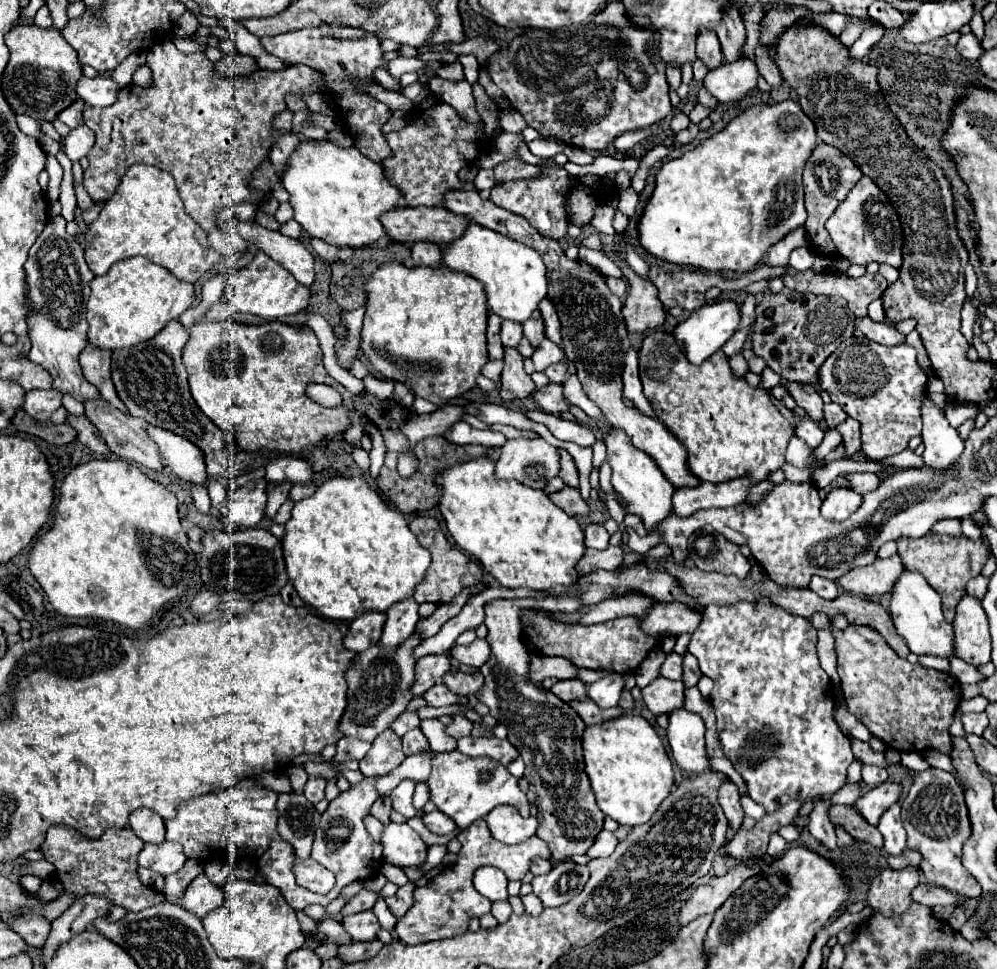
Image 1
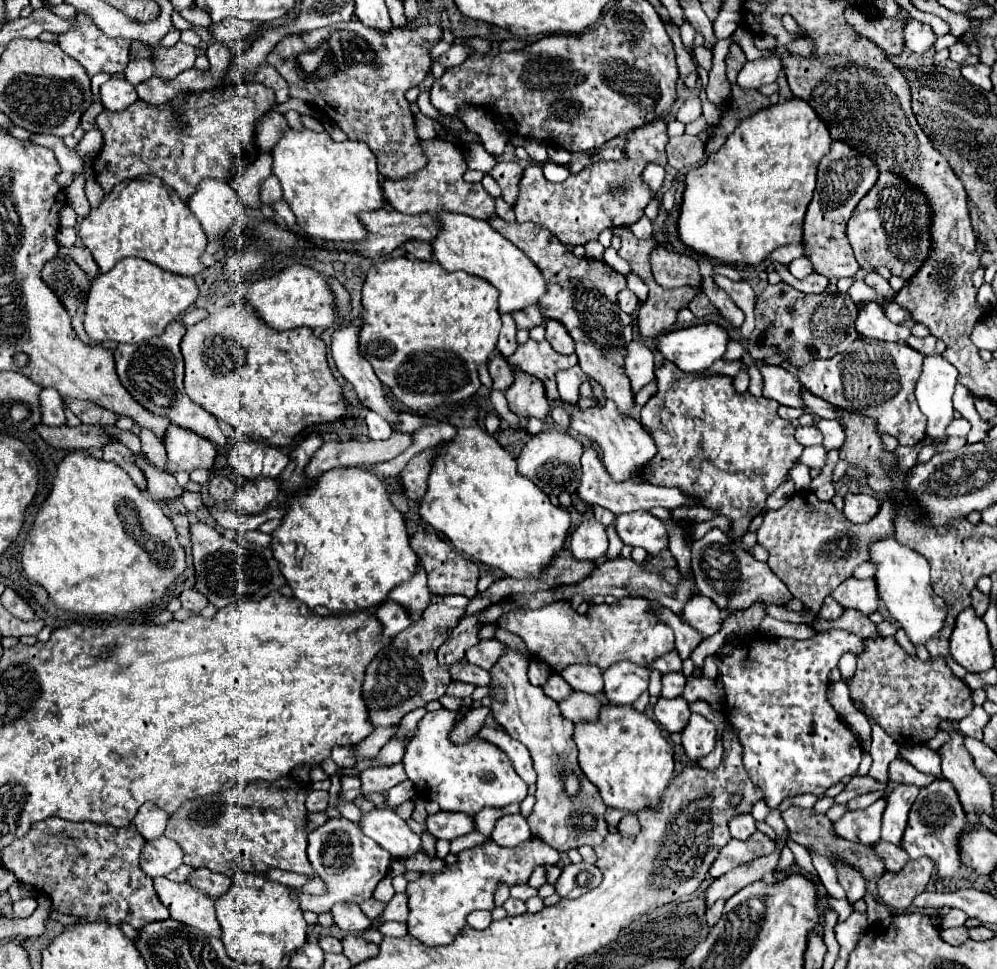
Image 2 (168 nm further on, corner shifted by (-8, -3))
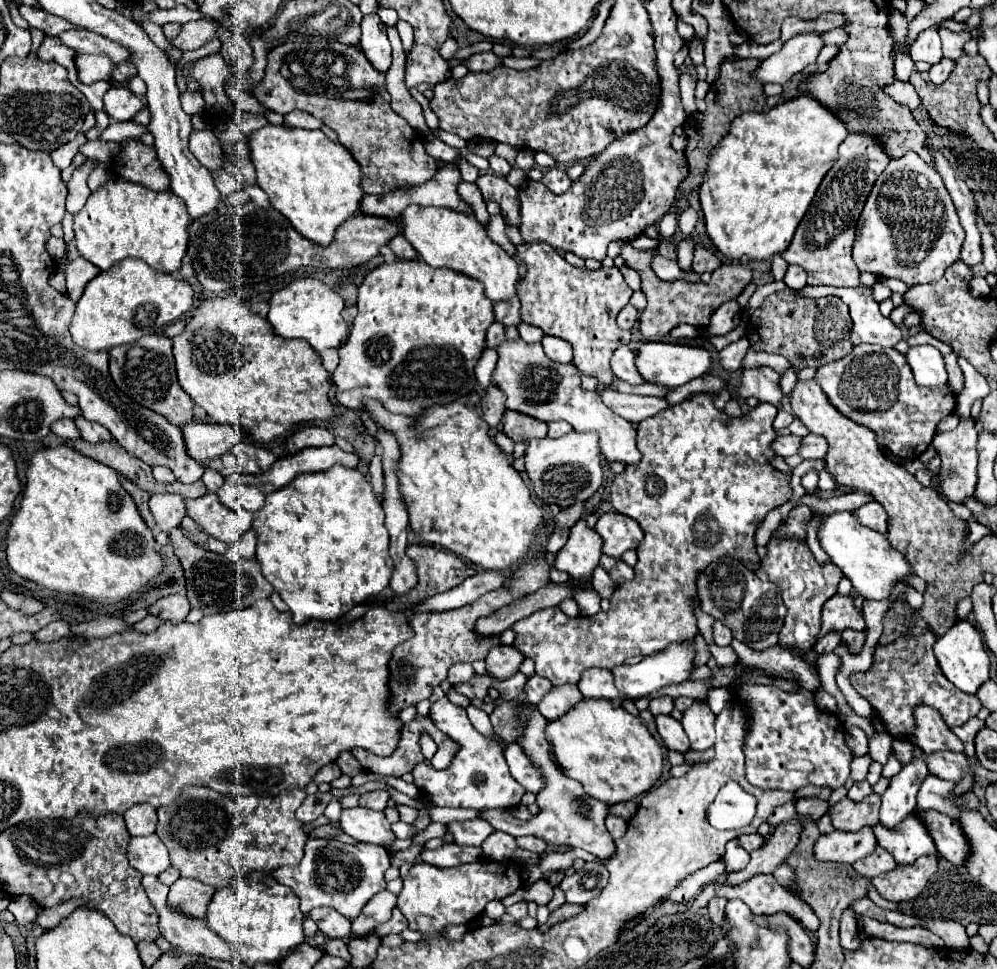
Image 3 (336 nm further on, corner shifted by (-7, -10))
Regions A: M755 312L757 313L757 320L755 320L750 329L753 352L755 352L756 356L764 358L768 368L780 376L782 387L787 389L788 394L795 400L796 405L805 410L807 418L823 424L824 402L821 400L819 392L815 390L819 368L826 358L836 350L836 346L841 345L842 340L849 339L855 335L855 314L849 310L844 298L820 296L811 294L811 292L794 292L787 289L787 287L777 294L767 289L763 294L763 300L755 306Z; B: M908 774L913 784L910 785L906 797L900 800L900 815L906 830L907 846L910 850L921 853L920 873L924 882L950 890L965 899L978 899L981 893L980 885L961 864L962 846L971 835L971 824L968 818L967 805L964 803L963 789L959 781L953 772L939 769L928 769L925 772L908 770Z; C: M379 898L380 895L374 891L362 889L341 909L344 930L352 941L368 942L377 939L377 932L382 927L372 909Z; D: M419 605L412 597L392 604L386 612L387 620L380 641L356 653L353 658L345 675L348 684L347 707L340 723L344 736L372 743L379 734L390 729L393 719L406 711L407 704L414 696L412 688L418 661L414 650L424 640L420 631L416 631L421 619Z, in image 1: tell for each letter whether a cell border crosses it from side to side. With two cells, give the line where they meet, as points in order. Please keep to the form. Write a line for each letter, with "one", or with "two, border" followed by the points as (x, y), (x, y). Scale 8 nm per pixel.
A: two, border (782, 381), (798, 381), (814, 385)
B: one
C: two, border (371, 910), (365, 909), (343, 916)
D: two, border (415, 631), (393, 648), (384, 647), (378, 642)

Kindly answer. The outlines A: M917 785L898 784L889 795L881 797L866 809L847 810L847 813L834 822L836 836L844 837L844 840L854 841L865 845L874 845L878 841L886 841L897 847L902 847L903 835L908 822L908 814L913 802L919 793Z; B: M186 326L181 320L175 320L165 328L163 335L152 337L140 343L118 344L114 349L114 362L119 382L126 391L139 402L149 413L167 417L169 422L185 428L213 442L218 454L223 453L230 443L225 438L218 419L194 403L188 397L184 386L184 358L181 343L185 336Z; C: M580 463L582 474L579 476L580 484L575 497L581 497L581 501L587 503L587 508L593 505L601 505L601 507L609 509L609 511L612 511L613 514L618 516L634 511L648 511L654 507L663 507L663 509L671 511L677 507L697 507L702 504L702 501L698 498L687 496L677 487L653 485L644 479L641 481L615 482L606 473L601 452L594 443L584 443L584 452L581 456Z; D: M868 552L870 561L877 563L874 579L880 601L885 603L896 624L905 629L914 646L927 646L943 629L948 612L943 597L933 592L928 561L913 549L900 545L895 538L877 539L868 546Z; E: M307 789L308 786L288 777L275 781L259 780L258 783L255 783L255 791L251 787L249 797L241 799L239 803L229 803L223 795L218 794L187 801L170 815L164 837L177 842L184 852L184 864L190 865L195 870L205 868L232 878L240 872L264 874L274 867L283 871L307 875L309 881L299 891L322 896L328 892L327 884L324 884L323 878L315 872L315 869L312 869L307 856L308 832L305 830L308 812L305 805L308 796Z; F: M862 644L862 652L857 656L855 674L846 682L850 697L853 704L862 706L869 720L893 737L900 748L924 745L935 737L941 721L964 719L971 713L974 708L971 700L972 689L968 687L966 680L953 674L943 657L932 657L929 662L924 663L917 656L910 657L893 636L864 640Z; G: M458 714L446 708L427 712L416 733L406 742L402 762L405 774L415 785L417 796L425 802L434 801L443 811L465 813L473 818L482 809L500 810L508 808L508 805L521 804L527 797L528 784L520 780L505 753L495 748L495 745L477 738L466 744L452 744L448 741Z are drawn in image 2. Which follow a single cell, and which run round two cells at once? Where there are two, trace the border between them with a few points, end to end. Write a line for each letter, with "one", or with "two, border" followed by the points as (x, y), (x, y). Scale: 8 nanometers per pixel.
A: two, border (886, 798), (886, 806), (881, 816), (880, 839)
B: one
C: one
D: one
E: one
F: one
G: one

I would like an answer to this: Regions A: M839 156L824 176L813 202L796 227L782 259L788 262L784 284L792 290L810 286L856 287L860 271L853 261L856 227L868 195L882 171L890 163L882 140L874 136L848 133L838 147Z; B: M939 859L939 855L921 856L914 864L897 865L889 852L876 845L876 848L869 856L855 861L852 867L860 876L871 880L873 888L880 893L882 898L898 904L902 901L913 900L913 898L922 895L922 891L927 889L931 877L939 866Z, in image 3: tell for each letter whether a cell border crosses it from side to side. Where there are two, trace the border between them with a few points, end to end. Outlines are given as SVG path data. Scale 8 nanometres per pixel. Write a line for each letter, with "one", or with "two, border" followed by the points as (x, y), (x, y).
A: two, border (789, 265), (799, 265), (806, 274), (805, 281), (807, 283)
B: two, border (896, 864), (892, 869), (870, 879)

